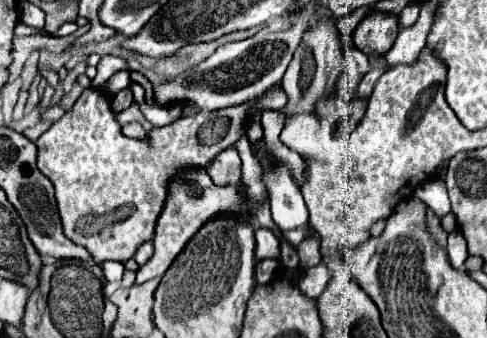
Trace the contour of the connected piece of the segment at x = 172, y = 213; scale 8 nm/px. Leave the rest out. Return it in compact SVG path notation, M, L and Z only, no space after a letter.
M242 137L234 145L238 150L239 156L242 161L240 182L242 184L230 184L230 186L216 186L210 176L206 174L206 170L196 170L196 172L182 172L178 174L172 182L170 182L170 188L168 188L168 198L166 198L166 204L164 204L164 210L158 218L158 224L156 224L156 234L154 234L154 256L144 264L140 266L138 274L136 274L136 282L134 284L142 284L150 278L156 278L156 276L162 276L172 260L184 250L186 242L208 222L208 220L214 220L216 216L222 216L222 214L228 214L228 216L234 216L234 218L240 218L244 216L246 218L252 218L254 212L258 210L258 206L268 198L268 190L266 190L266 184L262 182L262 168L258 164L258 160L254 158L252 154L251 145L248 137Z

